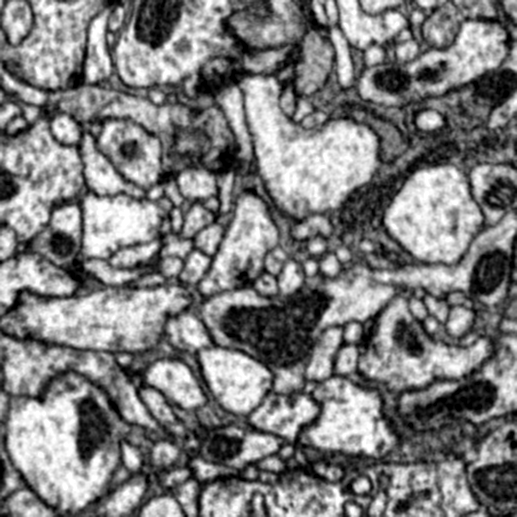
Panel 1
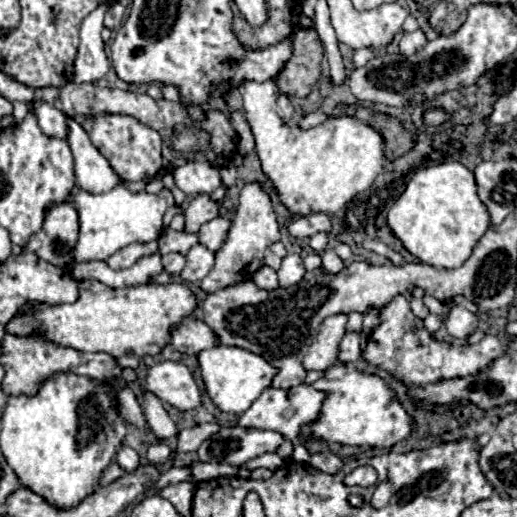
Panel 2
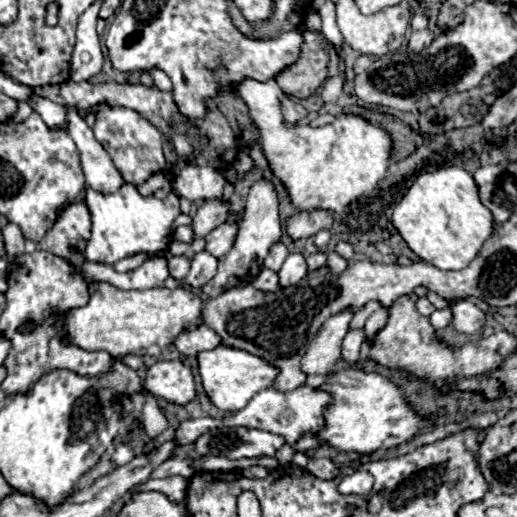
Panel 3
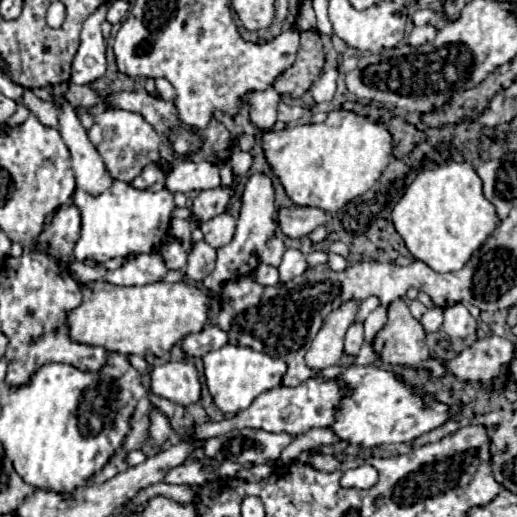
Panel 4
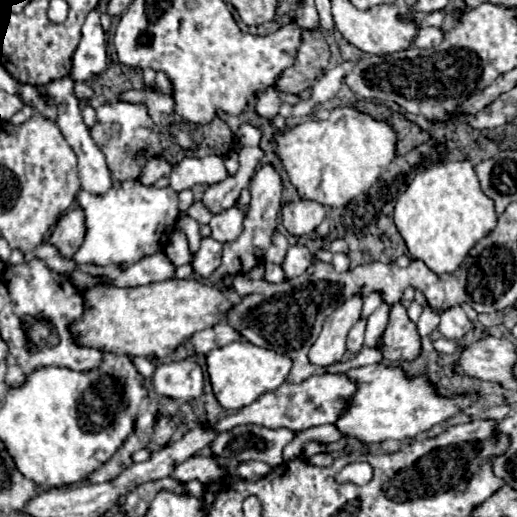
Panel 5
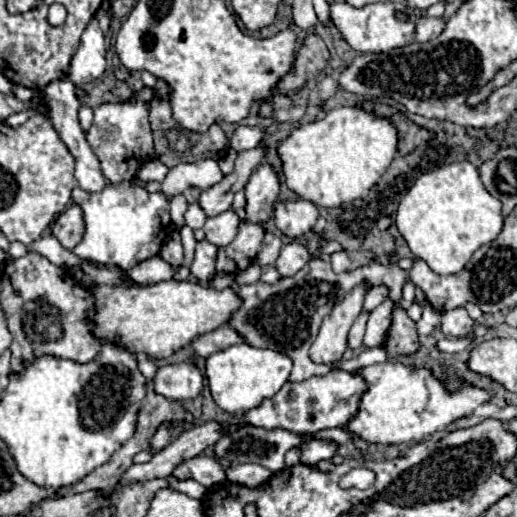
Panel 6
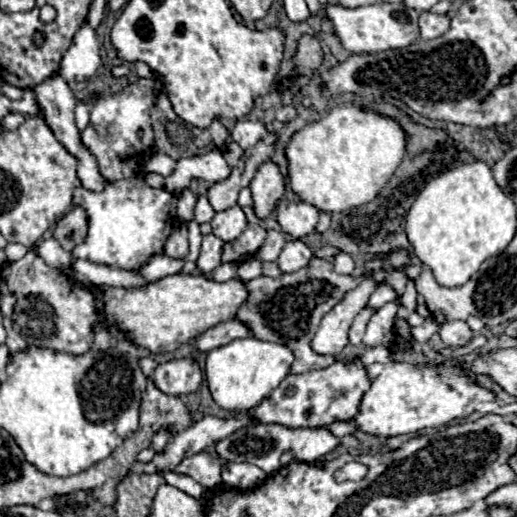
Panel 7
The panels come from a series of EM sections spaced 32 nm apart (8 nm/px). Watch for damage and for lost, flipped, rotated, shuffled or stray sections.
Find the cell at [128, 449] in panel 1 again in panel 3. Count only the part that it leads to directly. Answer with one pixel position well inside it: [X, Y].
[123, 455]

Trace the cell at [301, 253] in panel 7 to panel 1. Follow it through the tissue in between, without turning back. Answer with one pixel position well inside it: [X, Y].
[291, 280]

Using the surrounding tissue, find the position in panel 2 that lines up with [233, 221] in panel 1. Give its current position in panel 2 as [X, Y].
[235, 217]

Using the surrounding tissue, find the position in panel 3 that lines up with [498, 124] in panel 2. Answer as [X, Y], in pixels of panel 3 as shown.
[496, 128]

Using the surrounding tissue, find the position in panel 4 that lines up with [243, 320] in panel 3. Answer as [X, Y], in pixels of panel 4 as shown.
[246, 317]

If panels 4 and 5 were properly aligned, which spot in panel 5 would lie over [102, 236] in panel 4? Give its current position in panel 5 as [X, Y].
[105, 238]

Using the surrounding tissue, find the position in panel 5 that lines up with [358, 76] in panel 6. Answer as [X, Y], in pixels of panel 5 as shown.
[361, 76]

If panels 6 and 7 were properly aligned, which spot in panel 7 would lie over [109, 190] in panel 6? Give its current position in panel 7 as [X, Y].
[112, 189]

